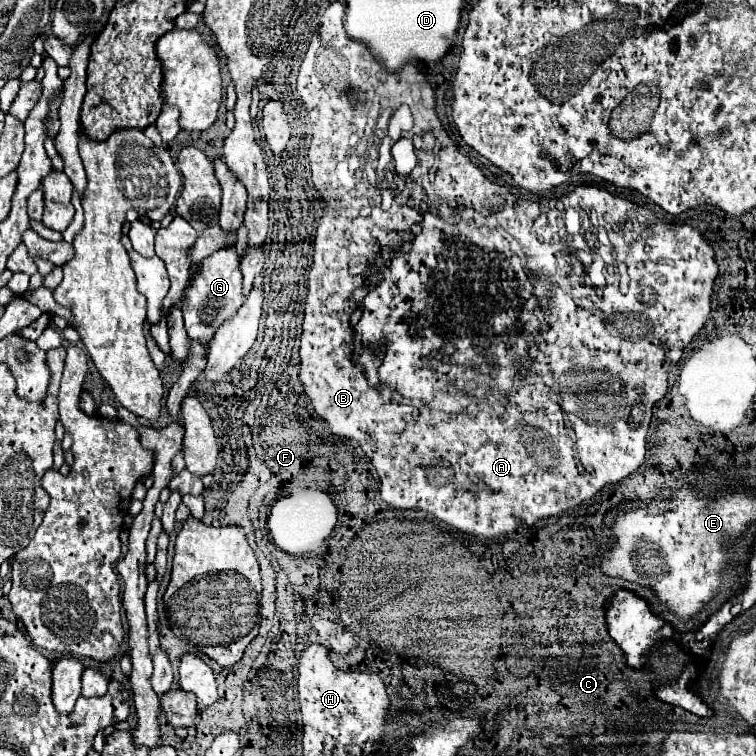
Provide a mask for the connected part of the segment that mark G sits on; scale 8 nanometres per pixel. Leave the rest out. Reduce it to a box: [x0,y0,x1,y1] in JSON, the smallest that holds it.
[183,250,245,346]

